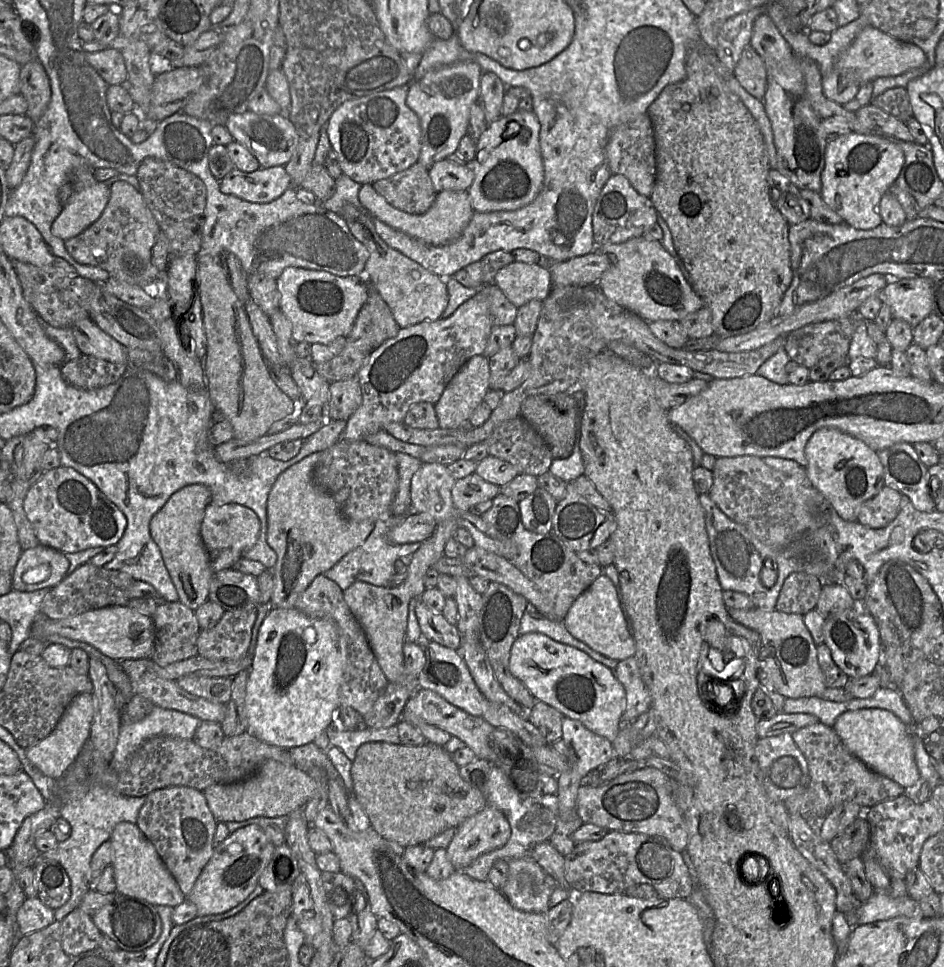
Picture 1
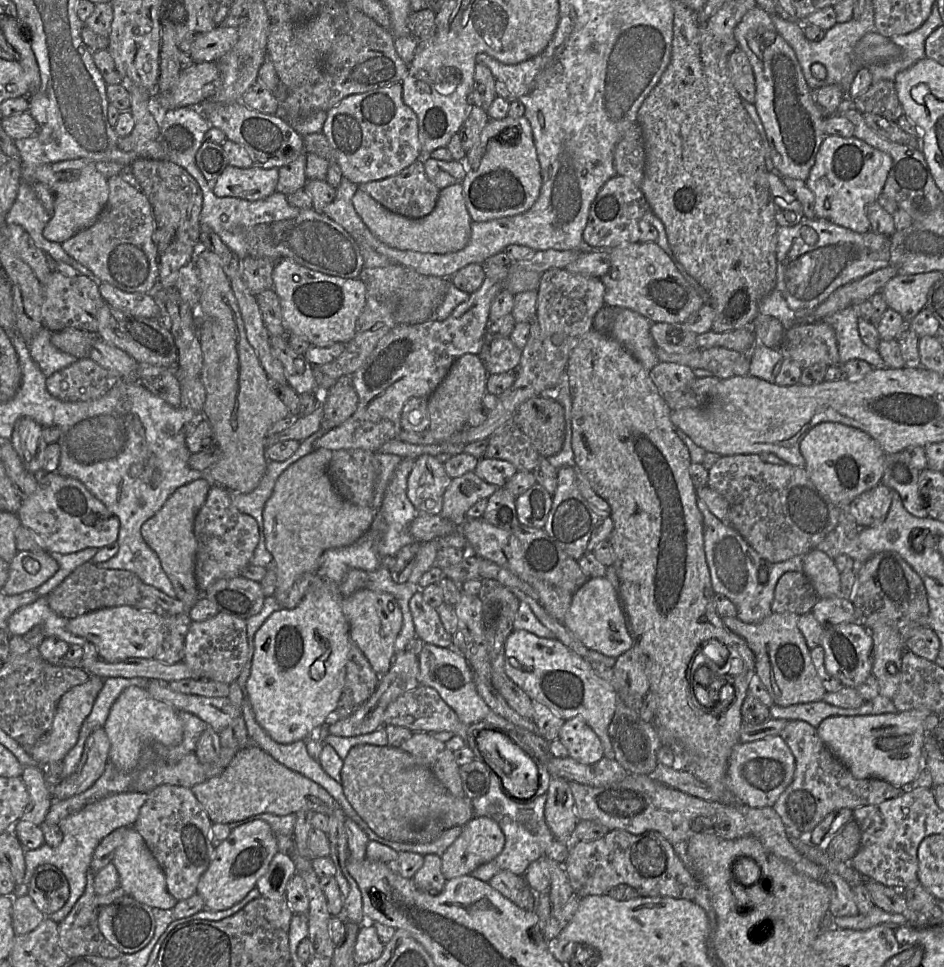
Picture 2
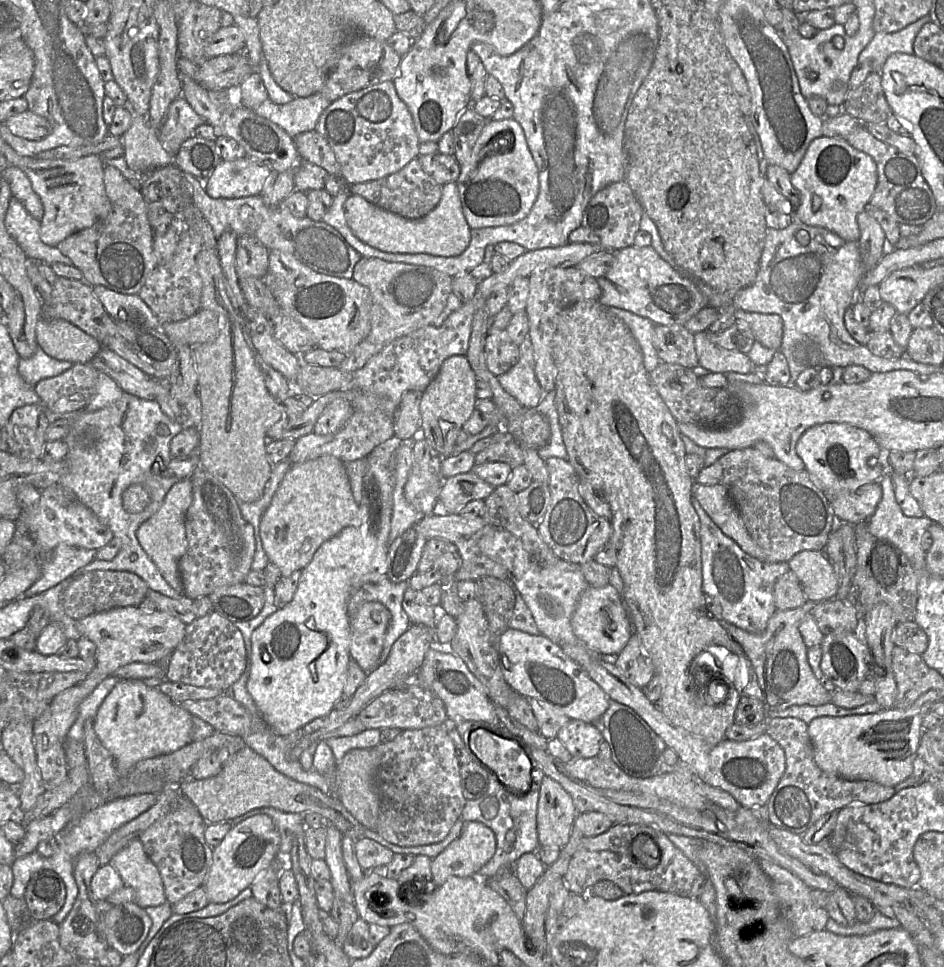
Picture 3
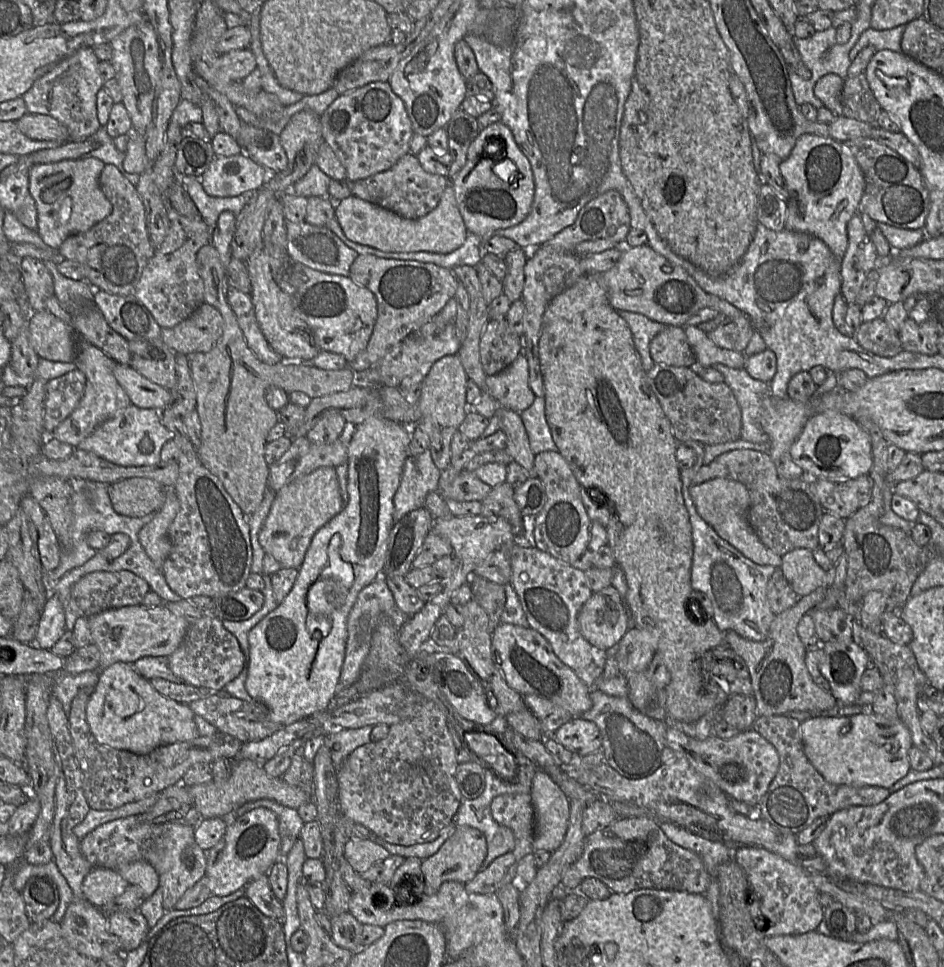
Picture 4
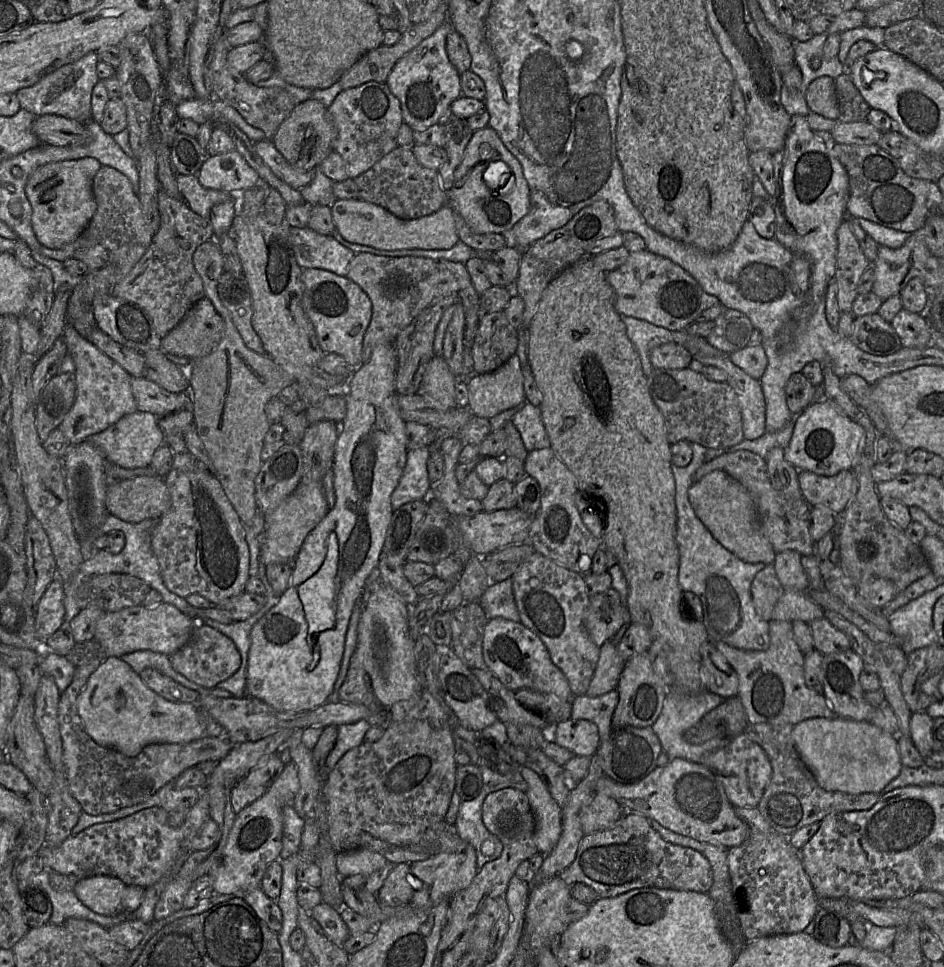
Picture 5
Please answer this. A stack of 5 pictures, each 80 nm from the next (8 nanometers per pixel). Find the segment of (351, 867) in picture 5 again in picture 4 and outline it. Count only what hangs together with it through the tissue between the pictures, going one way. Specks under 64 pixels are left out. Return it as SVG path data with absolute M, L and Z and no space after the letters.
M368 839L350 840L344 847L344 857L359 874L383 862L389 856L390 853L385 848Z

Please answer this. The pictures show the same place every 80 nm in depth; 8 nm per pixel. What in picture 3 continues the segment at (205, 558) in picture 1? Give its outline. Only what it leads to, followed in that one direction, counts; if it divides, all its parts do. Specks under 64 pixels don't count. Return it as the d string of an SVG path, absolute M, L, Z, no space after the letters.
M182 479L175 483L167 492L160 509L142 523L137 529L136 536L143 550L155 563L159 572L169 585L183 595L183 585L178 570L178 561L186 552L187 538L185 518L193 500L192 483Z

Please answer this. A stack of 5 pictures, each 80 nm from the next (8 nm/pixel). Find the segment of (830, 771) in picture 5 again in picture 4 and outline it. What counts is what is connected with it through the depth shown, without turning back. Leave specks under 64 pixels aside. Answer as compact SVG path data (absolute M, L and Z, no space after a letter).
M867 711L838 718L812 718L801 722L800 730L807 758L831 784L889 789L911 770L908 753L912 738L900 719L887 719Z

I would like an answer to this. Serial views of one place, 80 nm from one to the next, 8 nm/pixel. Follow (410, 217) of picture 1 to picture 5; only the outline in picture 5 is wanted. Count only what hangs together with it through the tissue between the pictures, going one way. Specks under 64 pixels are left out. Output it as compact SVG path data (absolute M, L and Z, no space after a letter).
M337 199L330 207L336 230L351 243L380 250L410 248L446 250L460 241L455 225L454 209L448 203L436 212L417 219L401 219L385 208L361 199Z

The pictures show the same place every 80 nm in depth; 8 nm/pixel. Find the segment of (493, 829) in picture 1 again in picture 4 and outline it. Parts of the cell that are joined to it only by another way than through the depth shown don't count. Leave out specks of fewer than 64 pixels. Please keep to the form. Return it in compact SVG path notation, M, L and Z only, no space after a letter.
M457 826L456 831L434 855L422 860L423 896L431 896L437 893L442 884L447 881L455 881L462 884L472 881L480 871L486 855L487 841L484 834L470 826Z

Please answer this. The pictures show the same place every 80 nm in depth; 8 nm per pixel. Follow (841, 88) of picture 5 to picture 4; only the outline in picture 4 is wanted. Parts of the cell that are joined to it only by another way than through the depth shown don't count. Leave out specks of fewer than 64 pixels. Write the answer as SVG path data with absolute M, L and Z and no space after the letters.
M864 73L844 79L841 104L844 116L873 125L882 110Z

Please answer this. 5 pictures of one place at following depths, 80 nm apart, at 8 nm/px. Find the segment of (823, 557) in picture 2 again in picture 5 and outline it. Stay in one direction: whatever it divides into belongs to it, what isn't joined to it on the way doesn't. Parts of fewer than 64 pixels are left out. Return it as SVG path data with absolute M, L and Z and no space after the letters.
M794 550L776 553L772 565L778 580L785 589L807 591L809 580L801 560L801 554Z

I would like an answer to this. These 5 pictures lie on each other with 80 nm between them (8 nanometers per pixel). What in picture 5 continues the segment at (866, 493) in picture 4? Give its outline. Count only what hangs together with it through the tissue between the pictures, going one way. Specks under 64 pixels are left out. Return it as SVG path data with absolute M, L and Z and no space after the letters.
M850 470L834 476L799 471L799 487L803 498L811 505L824 505L841 515L856 491L856 480Z

